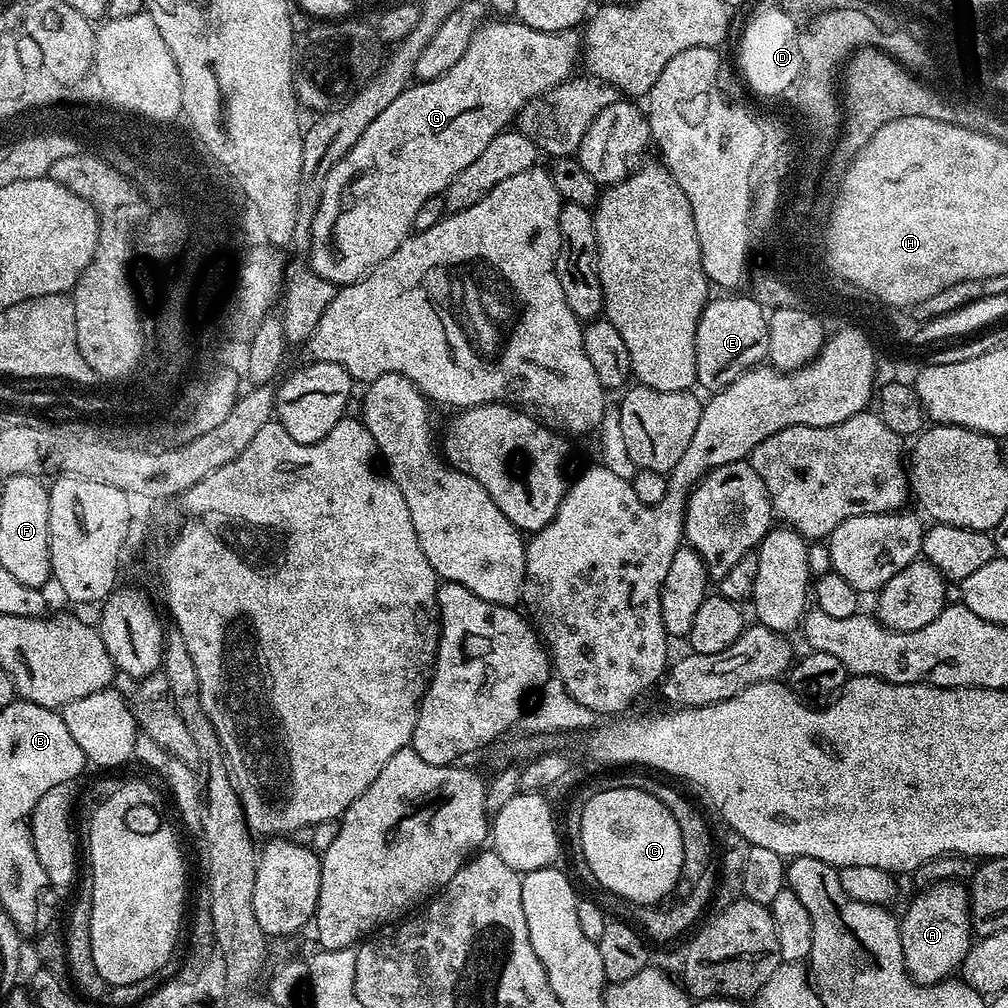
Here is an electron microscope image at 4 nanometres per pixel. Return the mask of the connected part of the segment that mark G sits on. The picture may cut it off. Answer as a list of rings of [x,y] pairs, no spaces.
[[[500,18],[497,20],[500,20],[497,24],[485,23],[477,31],[471,42],[466,46],[466,54],[462,54],[462,58],[458,58],[458,62],[454,62],[454,66],[450,66],[448,72],[443,72],[433,80],[413,83],[405,89],[400,97],[394,99],[390,106],[386,107],[386,110],[382,110],[382,114],[378,114],[378,118],[374,118],[374,122],[363,125],[360,136],[352,145],[352,149],[346,155],[339,157],[329,167],[322,181],[324,189],[319,189],[318,192],[318,207],[315,216],[312,217],[312,227],[310,229],[310,257],[312,256],[310,266],[323,280],[329,280],[331,284],[343,286],[355,284],[356,281],[364,279],[377,264],[383,262],[388,255],[394,254],[400,244],[409,237],[413,231],[414,214],[418,214],[419,208],[430,198],[447,192],[454,177],[462,174],[462,170],[466,170],[466,166],[470,166],[470,162],[474,162],[474,158],[478,158],[478,154],[482,154],[482,150],[486,150],[486,146],[490,141],[511,125],[508,123],[511,122],[512,115],[519,108],[526,107],[532,99],[533,103],[544,93],[551,92],[557,84],[565,83],[573,75],[574,69],[572,67],[575,66],[576,60],[578,64],[578,36],[575,31],[539,32],[530,26],[521,24],[515,18]]]

